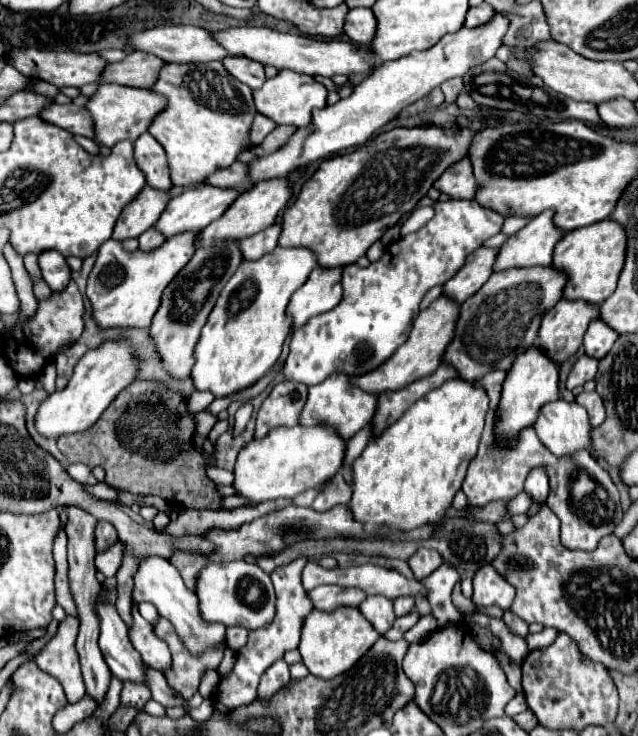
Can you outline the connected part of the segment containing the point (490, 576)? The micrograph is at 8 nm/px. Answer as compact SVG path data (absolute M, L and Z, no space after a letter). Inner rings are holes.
M491 566L477 570L473 576L473 602L475 606L491 606L497 604L499 608L511 608L515 598L515 588Z

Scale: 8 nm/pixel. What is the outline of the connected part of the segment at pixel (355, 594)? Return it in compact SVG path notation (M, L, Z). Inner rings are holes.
M317 586L307 594L313 600L313 606L323 612L333 612L339 606L359 606L367 596L359 588L341 588L341 586Z

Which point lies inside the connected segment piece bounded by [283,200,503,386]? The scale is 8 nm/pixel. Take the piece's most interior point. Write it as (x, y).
(373, 319)

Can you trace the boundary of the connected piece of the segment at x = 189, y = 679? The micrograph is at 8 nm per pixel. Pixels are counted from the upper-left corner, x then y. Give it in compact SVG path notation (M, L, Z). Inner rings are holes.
M161 618L157 622L155 634L167 642L167 646L173 654L173 664L165 672L169 686L175 692L179 692L185 700L189 700L199 690L199 682L201 682L205 670L216 669L219 666L219 662L223 658L223 648L207 650L201 656L191 656L187 652L187 648L183 646L183 642L179 640L173 624L169 624L169 620L165 620L165 618Z

